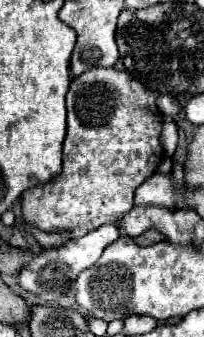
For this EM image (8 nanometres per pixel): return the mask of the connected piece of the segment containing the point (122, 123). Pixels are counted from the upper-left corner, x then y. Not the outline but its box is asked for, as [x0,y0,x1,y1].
[22,68,164,238]

